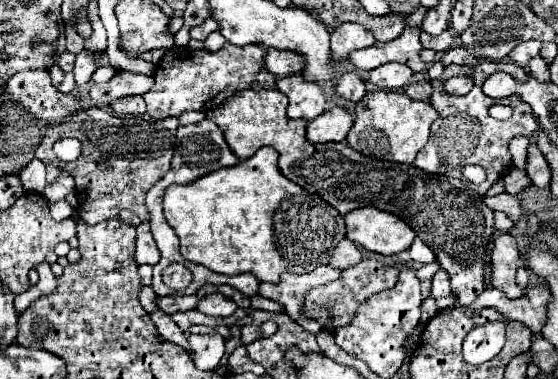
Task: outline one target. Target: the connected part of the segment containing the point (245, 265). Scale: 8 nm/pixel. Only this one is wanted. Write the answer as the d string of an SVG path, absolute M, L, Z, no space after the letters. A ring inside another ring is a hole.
M260 148L252 158L248 160L242 160L238 162L236 166L232 168L220 168L220 170L214 170L202 178L198 178L196 182L190 182L190 184L172 184L166 188L164 192L164 216L168 220L168 224L174 228L176 236L180 238L180 254L194 262L194 264L200 264L200 266L206 266L210 268L212 272L220 272L220 274L244 274L244 272L250 272L254 274L260 282L278 282L280 274L282 272L308 272L308 270L314 270L316 266L320 264L328 264L330 260L330 254L334 252L334 248L340 244L340 240L344 238L346 234L346 226L344 226L344 218L340 216L338 210L334 210L328 202L324 202L322 198L318 198L316 194L308 194L304 188L296 186L294 182L286 180L286 176L280 174L278 170L278 152L274 148Z

